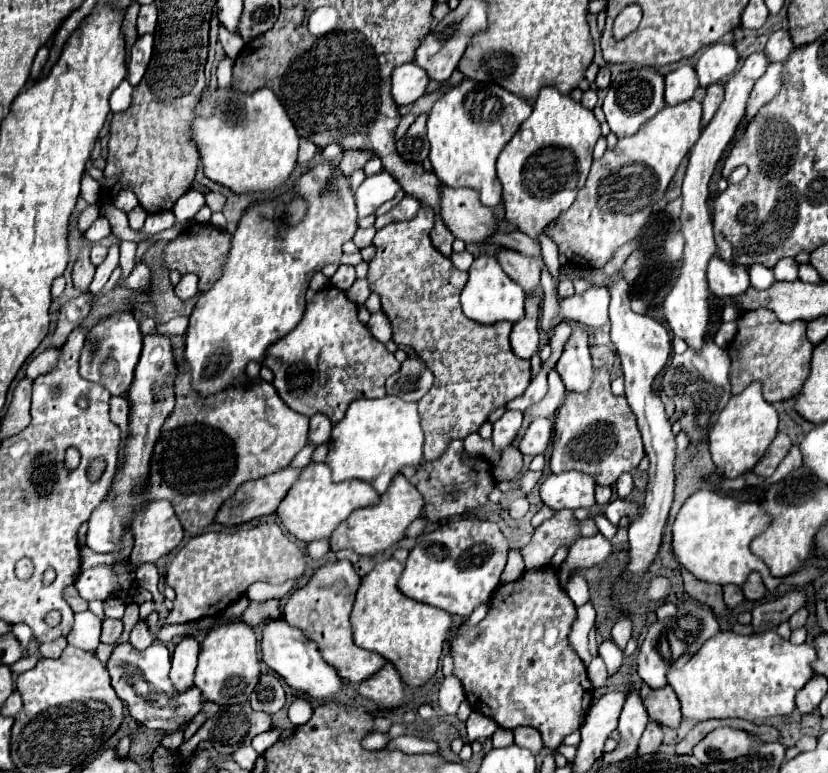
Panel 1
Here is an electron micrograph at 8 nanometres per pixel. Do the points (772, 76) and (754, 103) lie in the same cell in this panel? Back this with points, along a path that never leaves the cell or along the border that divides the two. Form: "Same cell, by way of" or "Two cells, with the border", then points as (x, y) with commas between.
Same cell, by way of (767, 90)

